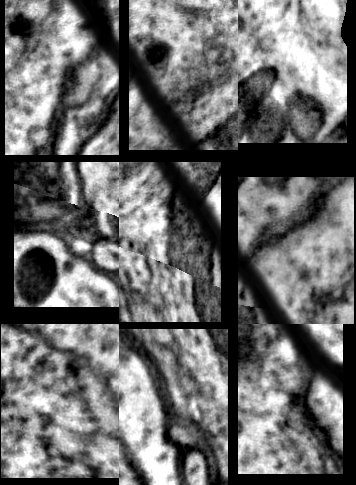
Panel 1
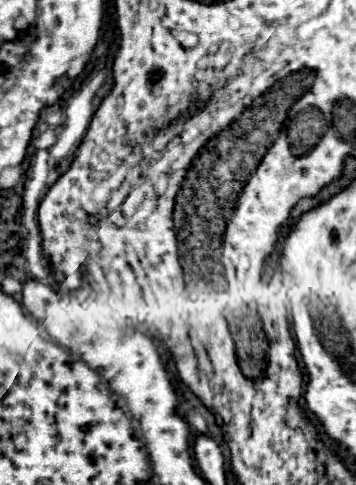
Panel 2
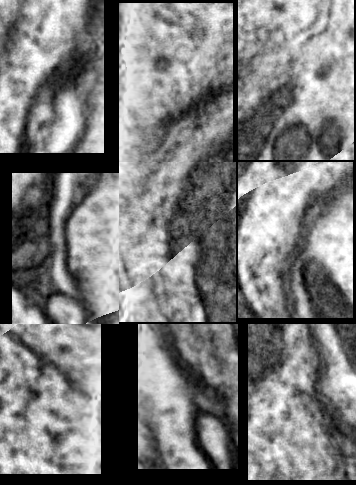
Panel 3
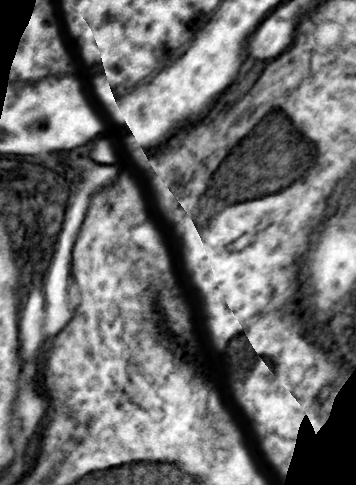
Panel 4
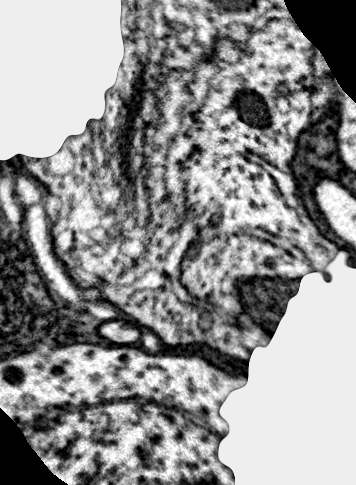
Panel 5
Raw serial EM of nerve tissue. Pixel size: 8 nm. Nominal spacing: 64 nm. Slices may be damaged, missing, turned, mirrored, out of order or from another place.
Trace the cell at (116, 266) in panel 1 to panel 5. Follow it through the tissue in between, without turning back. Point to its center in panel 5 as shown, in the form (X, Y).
(117, 331)

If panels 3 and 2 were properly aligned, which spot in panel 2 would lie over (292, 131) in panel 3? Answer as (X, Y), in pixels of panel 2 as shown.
(307, 120)

